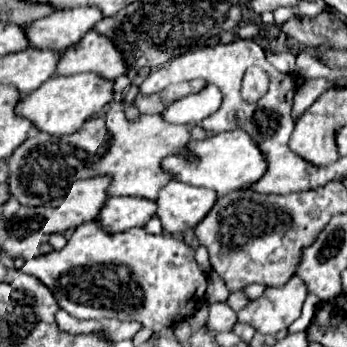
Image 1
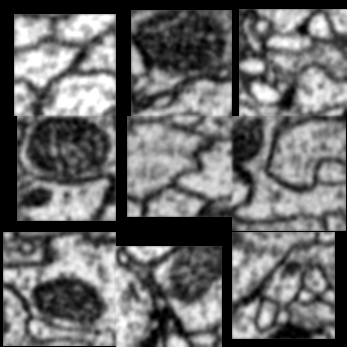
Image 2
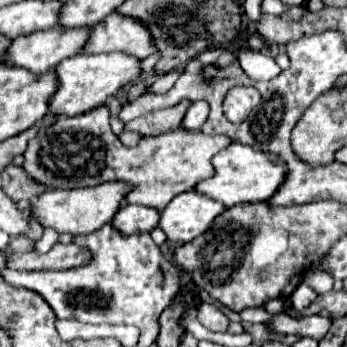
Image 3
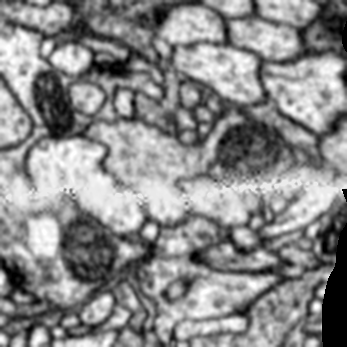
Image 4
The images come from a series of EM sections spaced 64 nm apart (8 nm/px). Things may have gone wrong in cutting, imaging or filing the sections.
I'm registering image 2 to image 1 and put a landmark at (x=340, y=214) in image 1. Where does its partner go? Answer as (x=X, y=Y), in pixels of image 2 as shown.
(x=300, y=237)

